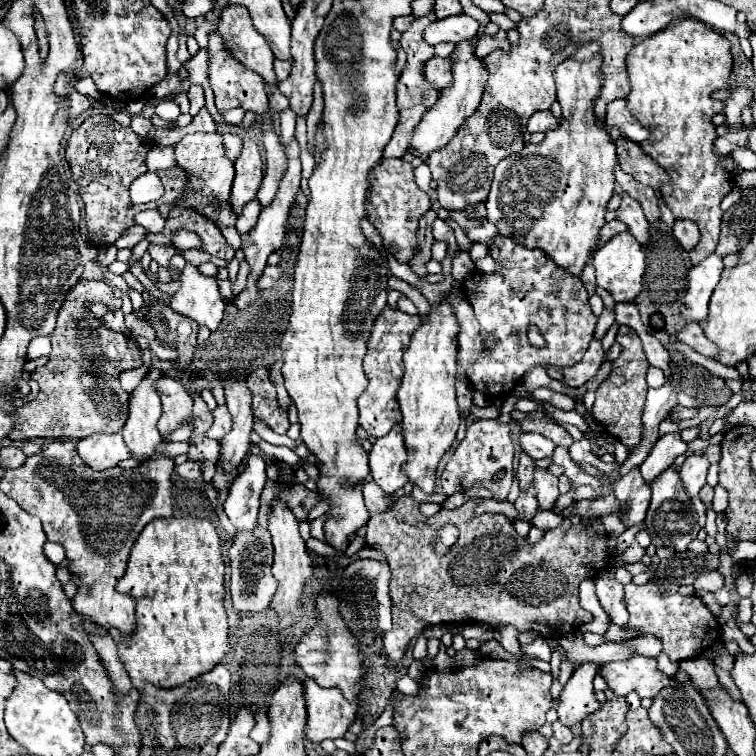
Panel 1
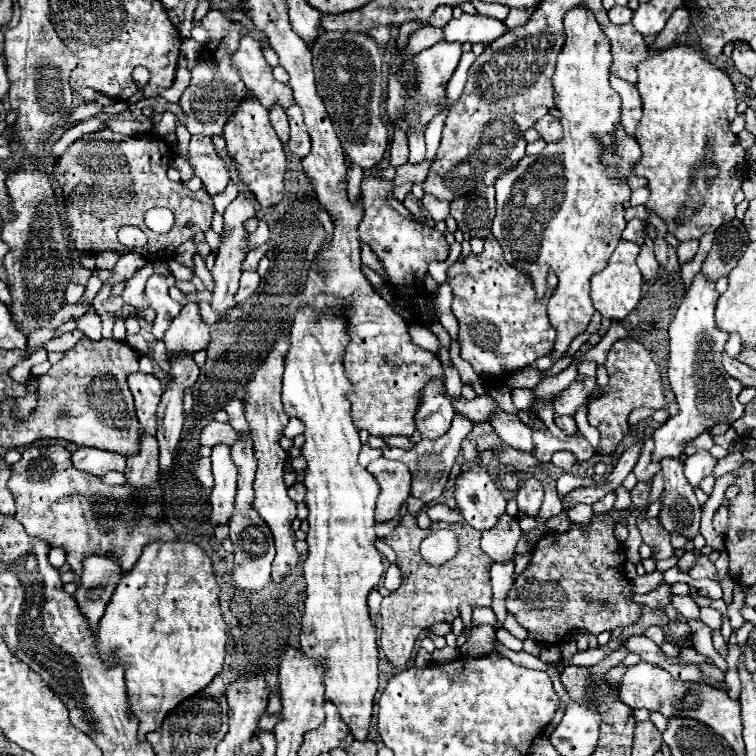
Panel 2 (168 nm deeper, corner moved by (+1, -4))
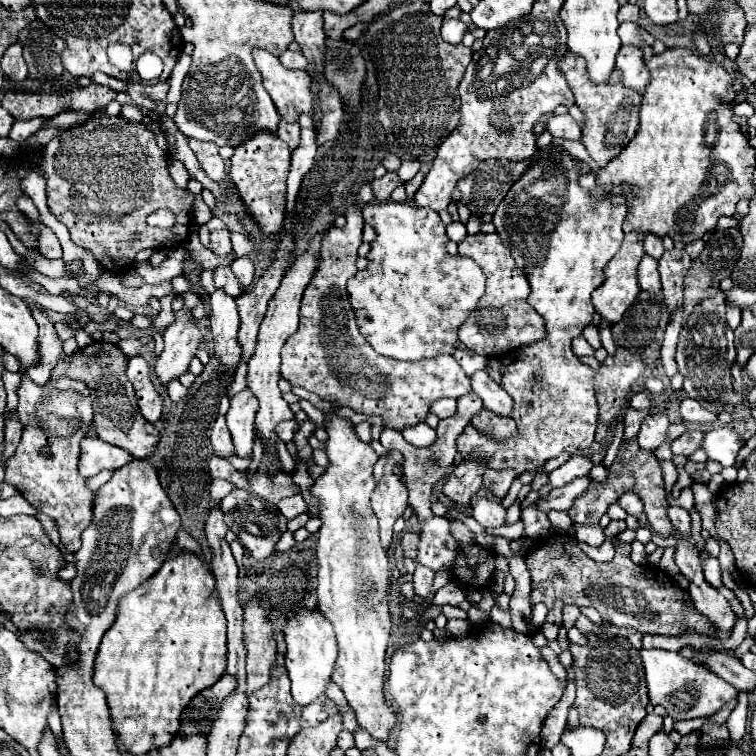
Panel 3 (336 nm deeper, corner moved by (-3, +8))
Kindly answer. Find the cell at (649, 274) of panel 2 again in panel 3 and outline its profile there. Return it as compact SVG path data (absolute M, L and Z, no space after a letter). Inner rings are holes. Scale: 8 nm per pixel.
M643 256L639 264L639 286L647 292L659 292L661 290L661 278L657 270L657 260L653 256Z

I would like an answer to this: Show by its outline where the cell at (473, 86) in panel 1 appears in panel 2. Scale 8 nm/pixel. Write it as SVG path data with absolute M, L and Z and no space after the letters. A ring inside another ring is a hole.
M423 160L423 162L417 164L417 166L403 164L403 166L397 168L395 178L393 178L393 184L395 184L395 186L403 186L403 184L407 184L407 182L417 182L417 184L421 184L421 182L427 178L429 166L431 166L429 160Z

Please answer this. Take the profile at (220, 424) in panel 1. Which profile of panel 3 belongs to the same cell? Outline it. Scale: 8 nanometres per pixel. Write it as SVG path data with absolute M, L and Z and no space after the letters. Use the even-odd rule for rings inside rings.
M217 416L211 430L210 440L215 456L227 458L236 455L231 434L227 432L227 426L225 426L225 416Z

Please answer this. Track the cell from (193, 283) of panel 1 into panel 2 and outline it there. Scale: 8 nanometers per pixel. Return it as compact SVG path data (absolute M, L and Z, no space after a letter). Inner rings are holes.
M197 304L183 306L181 314L171 322L169 330L165 332L165 346L171 358L195 354L199 350L205 350L211 338L211 326L203 324Z

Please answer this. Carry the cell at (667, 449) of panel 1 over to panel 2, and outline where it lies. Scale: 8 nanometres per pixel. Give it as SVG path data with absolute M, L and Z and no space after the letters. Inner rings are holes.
M699 274L691 288L687 290L671 326L669 326L669 364L667 364L667 378L671 390L679 404L679 414L669 418L661 428L653 432L655 452L653 460L663 458L679 458L683 446L697 438L707 428L717 424L733 424L743 414L743 404L739 404L737 394L743 390L741 382L731 378L723 364L723 346L729 340L727 332L721 332L715 324L715 304L717 304L717 290L703 274Z

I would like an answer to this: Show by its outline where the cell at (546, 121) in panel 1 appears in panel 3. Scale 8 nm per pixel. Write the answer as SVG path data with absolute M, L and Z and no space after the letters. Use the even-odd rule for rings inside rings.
M553 114L547 122L547 130L553 134L553 138L565 138L565 140L581 138L581 128L571 118L571 114Z

